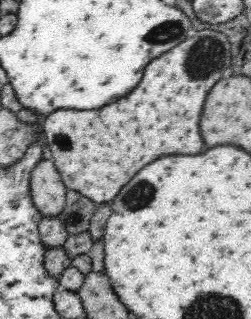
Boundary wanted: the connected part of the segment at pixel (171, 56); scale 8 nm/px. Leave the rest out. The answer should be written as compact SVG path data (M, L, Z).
M213 27L197 31L169 52L153 60L145 67L141 86L129 96L105 105L100 109L59 109L50 114L42 124L45 143L51 150L53 165L65 189L89 198L97 205L111 203L121 188L149 162L155 162L167 154L201 154L205 142L199 132L199 118L203 112L209 90L223 78L223 70L231 66L231 45L227 35Z

